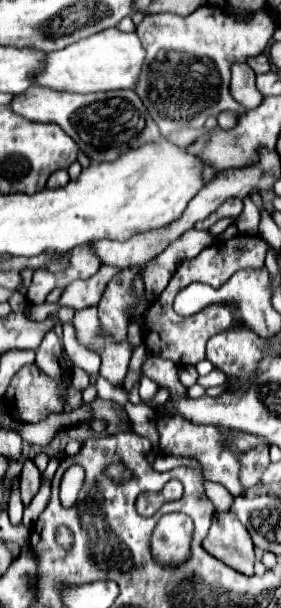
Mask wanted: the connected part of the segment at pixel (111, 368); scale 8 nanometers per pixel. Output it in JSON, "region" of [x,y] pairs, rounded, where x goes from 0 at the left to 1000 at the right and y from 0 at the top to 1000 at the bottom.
{"region":[[[306,507],[292,513],[270,513],[256,533],[270,559],[299,572],[342,579],[363,589],[356,618],[370,618],[399,632],[427,632],[456,612],[456,595],[470,586],[463,559],[456,556],[413,559],[399,549],[370,546],[349,530],[342,507]]]}

